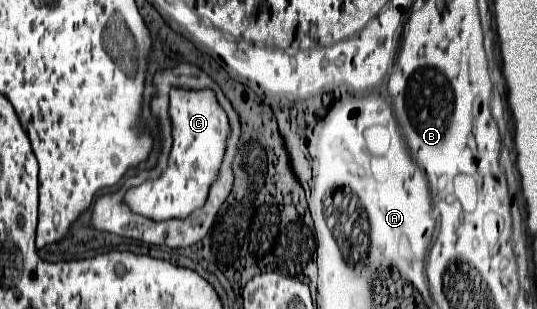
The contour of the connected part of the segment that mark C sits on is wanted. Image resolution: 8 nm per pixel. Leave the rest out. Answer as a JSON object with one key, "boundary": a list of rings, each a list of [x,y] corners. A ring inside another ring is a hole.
{"boundary":[[[172,89],[170,117],[172,117],[172,135],[174,135],[174,145],[168,161],[170,169],[162,173],[162,179],[146,181],[140,187],[134,187],[126,193],[126,203],[136,213],[154,221],[164,221],[174,217],[184,219],[190,215],[190,211],[202,207],[206,201],[206,193],[216,179],[226,149],[228,119],[222,107],[218,105],[218,101],[214,99],[212,91]],[[162,181],[164,181],[164,189],[162,189]]]}

